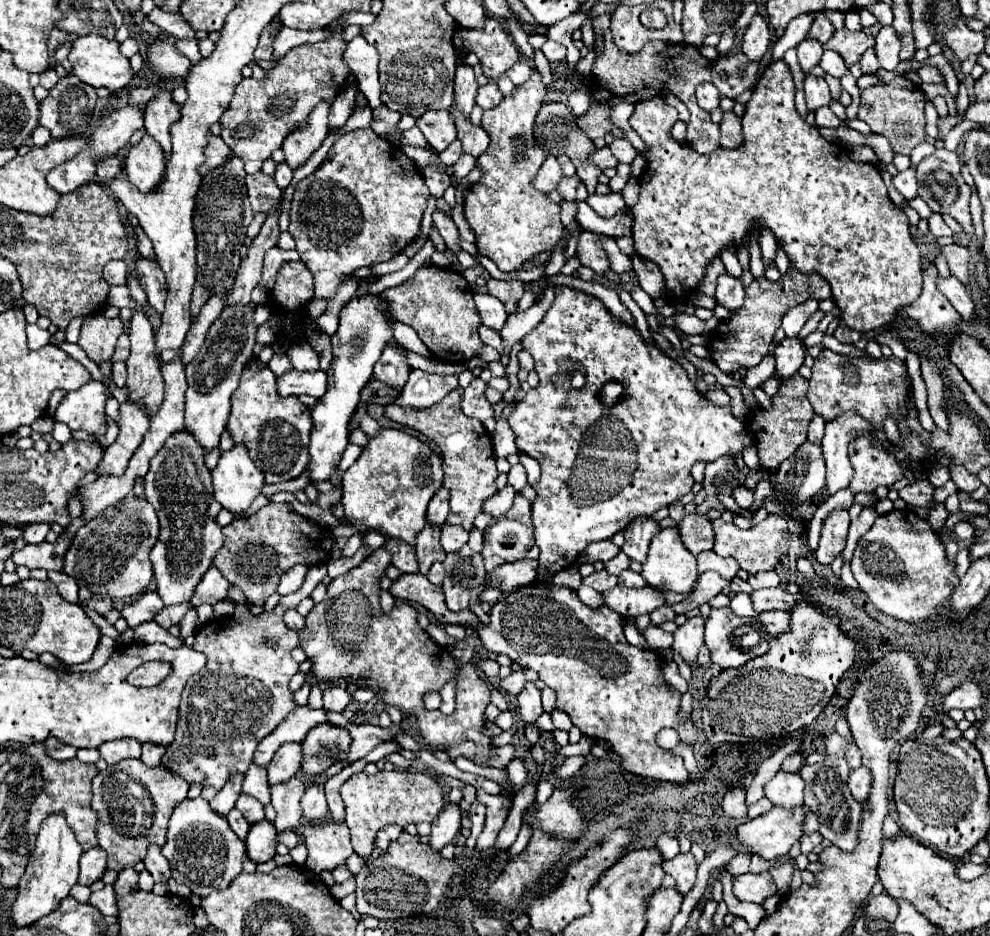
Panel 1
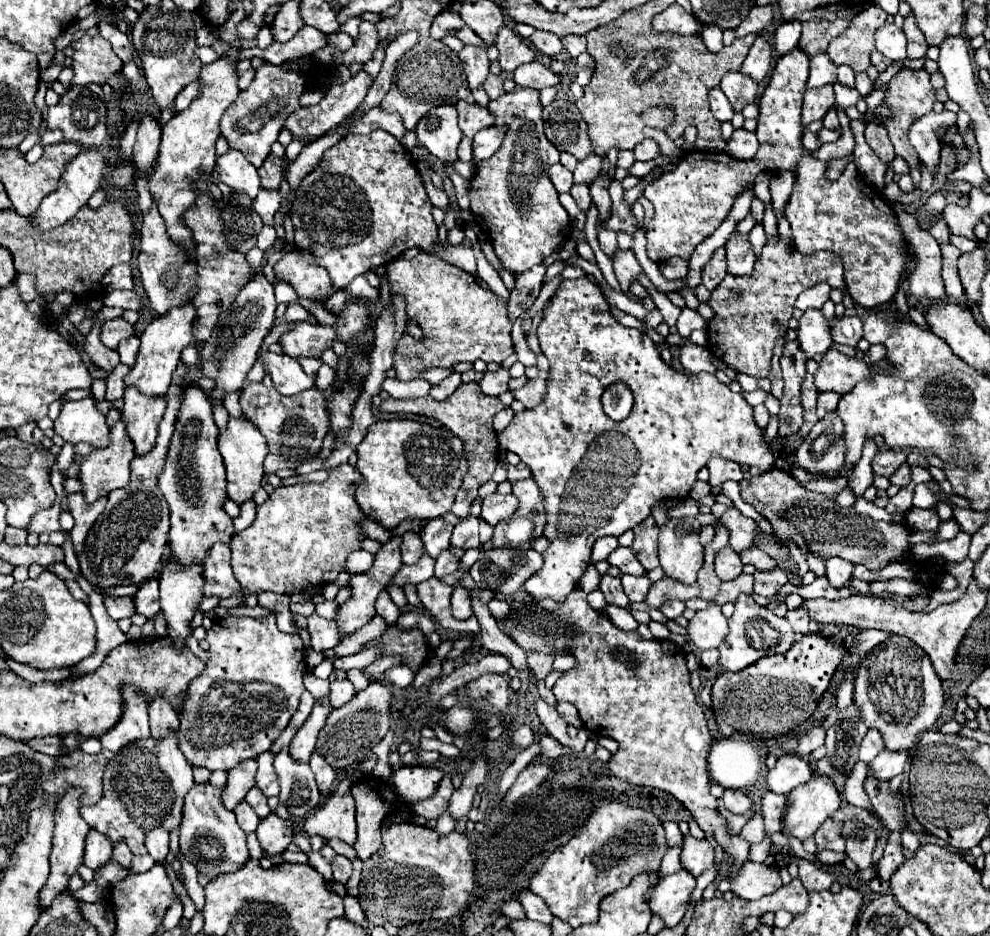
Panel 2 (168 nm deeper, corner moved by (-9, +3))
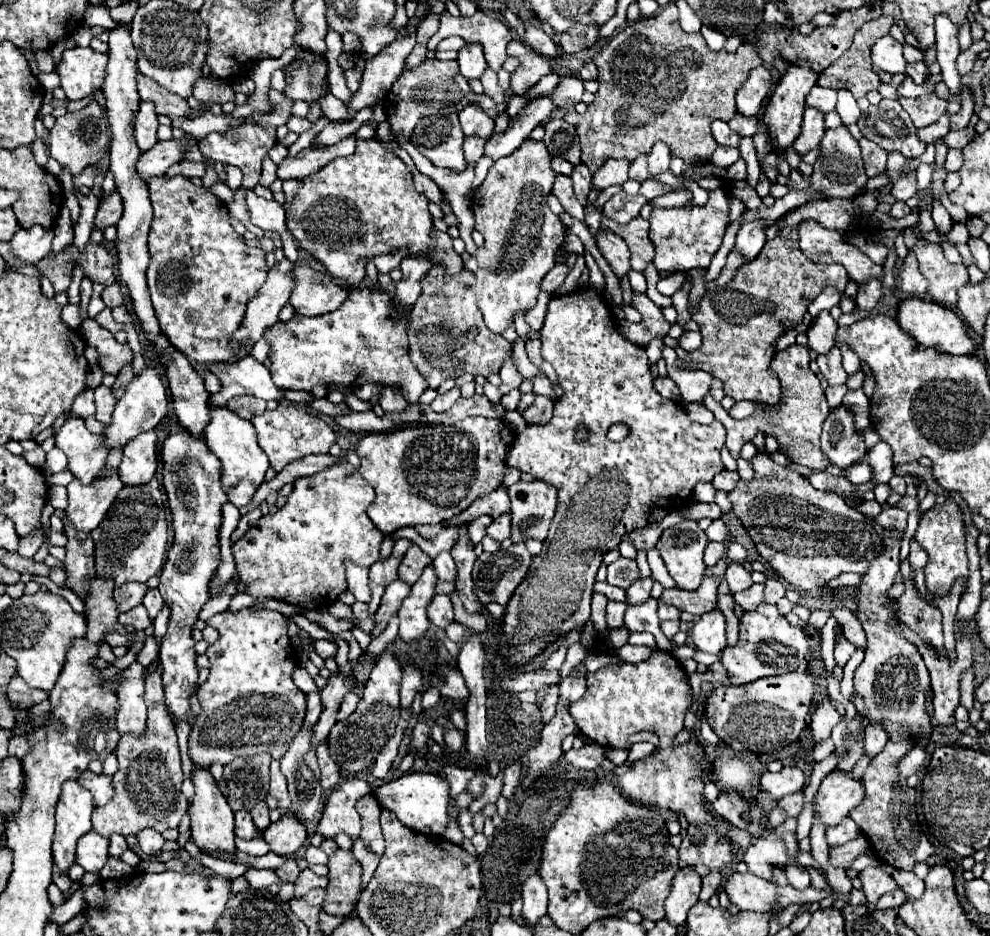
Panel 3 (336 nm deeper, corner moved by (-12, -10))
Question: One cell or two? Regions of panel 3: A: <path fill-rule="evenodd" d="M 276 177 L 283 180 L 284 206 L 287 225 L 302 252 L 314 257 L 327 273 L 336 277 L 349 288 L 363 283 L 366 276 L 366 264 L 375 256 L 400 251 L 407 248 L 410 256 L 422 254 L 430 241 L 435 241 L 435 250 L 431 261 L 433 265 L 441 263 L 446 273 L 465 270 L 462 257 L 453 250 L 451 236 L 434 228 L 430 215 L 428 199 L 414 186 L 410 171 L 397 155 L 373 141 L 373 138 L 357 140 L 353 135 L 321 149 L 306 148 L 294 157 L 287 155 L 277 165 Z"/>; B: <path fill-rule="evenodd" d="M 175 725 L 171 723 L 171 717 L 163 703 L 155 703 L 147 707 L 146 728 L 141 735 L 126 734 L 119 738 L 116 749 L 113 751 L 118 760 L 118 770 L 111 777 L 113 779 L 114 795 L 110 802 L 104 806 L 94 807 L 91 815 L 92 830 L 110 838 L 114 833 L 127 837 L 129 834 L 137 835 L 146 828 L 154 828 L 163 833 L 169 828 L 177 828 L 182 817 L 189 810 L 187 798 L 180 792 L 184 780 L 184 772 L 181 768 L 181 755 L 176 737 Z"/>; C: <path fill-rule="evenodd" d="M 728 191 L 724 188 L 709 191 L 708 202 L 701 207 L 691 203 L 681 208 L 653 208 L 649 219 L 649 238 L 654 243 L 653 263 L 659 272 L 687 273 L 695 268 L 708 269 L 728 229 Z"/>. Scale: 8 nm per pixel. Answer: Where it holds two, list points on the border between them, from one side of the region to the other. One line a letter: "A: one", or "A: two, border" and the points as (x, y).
A: two, border (357, 140), (354, 151), (349, 155), (336, 157), (306, 177), (284, 181)
B: one
C: one

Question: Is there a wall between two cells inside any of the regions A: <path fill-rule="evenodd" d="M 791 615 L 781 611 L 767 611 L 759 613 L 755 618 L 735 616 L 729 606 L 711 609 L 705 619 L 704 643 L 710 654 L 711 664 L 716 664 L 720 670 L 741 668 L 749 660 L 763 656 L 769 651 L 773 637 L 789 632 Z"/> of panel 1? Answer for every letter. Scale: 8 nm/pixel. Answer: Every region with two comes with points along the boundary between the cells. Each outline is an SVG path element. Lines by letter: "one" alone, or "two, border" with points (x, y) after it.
A: two, border (754, 618), (762, 627), (772, 637)

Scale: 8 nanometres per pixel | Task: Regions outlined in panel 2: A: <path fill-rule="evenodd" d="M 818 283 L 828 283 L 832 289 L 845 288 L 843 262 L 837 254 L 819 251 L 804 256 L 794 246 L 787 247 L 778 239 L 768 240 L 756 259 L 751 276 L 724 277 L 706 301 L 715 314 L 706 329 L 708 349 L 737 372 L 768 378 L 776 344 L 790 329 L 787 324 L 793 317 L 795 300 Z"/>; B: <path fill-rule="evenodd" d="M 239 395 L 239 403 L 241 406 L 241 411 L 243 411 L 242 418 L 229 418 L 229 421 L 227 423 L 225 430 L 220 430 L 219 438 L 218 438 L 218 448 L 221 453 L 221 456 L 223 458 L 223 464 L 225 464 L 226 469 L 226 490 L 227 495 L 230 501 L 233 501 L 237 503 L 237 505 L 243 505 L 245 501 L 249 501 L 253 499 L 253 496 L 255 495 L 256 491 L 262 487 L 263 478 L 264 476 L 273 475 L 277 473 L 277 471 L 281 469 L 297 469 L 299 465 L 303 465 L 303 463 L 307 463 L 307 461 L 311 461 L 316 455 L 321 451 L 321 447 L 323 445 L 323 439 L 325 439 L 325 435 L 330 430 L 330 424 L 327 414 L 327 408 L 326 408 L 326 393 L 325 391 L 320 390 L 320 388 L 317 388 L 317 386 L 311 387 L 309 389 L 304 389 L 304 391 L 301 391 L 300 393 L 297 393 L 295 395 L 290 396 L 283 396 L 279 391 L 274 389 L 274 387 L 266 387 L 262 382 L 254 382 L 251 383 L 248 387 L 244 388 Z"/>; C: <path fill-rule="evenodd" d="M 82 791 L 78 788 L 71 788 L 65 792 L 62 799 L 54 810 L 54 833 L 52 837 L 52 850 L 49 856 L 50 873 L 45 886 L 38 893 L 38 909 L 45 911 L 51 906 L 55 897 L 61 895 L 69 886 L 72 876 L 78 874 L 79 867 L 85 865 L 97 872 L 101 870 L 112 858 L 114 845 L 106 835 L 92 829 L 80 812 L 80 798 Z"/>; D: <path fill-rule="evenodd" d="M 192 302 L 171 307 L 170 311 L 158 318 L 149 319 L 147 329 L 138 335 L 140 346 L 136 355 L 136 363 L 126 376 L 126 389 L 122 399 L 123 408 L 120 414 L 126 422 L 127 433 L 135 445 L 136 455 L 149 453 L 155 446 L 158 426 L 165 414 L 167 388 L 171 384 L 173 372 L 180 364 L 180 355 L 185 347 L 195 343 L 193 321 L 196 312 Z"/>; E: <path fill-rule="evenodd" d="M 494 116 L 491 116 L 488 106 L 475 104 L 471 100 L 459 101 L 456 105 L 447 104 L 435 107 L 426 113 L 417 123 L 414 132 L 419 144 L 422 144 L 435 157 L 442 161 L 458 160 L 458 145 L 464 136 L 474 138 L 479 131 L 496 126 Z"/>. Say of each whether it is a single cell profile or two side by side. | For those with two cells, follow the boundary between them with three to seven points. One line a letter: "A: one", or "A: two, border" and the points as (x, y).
A: one
B: two, border (242, 418), (246, 418), (265, 438), (267, 444), (263, 470), (265, 475)
C: two, border (91, 828), (84, 840), (84, 863)
D: two, border (127, 387), (133, 384), (150, 396), (160, 395), (163, 397)
E: two, border (456, 105), (457, 124), (463, 136)

